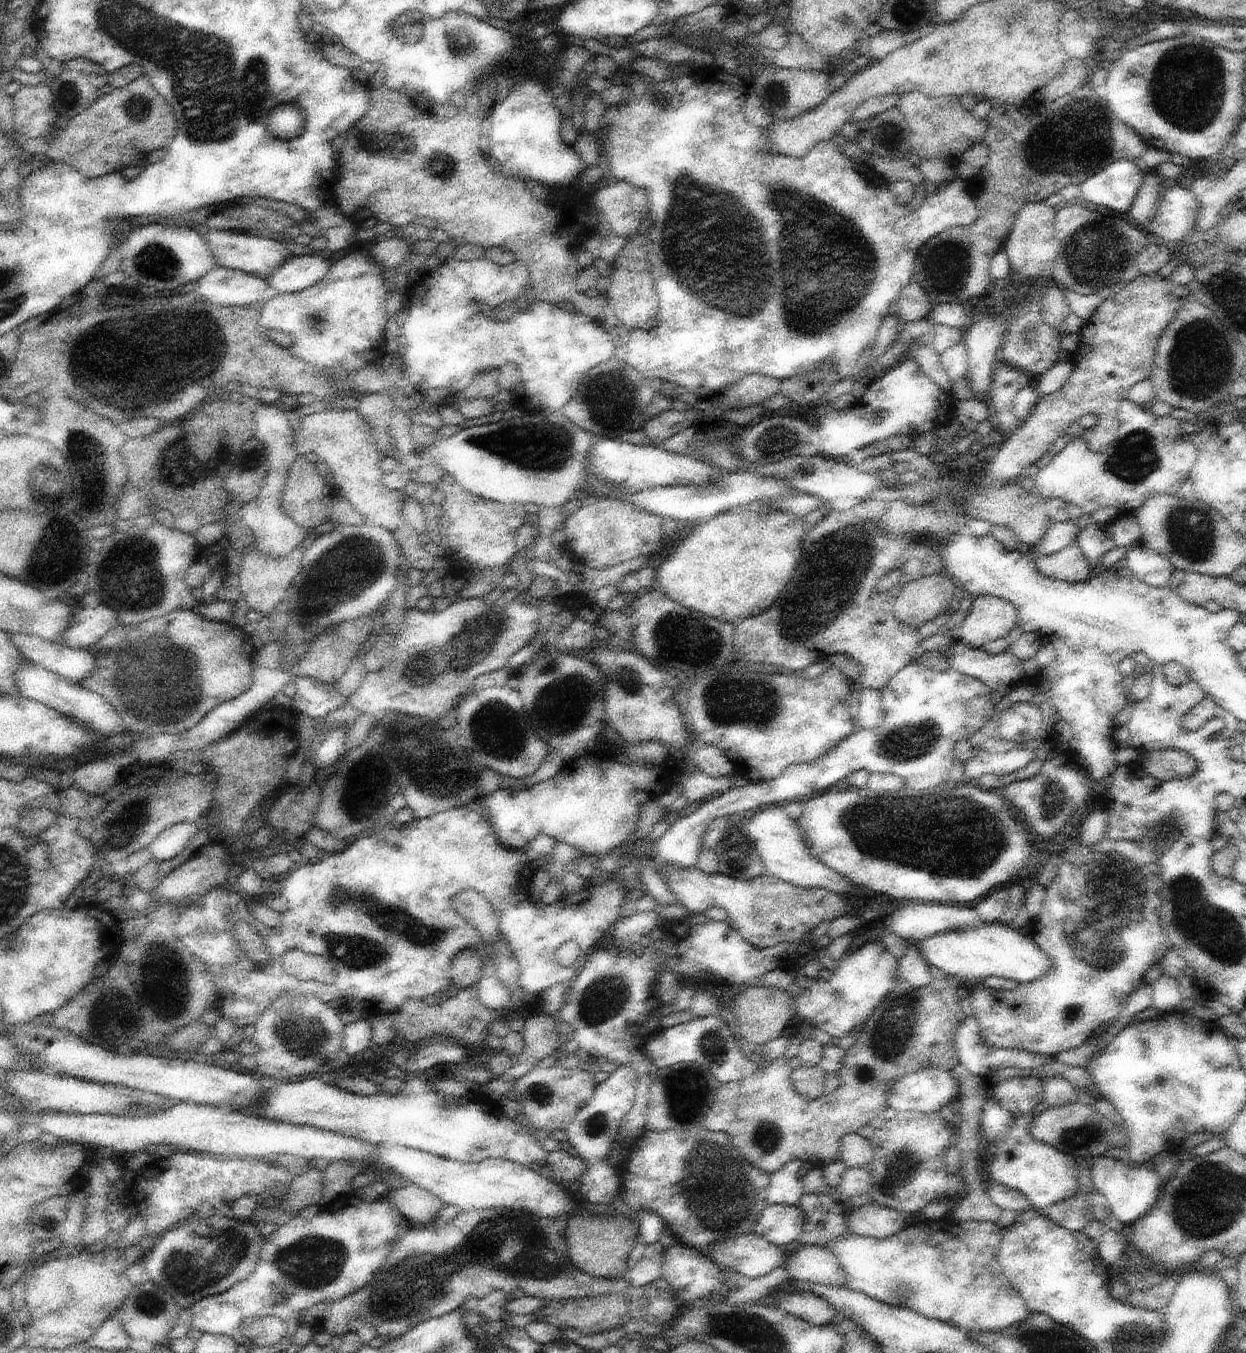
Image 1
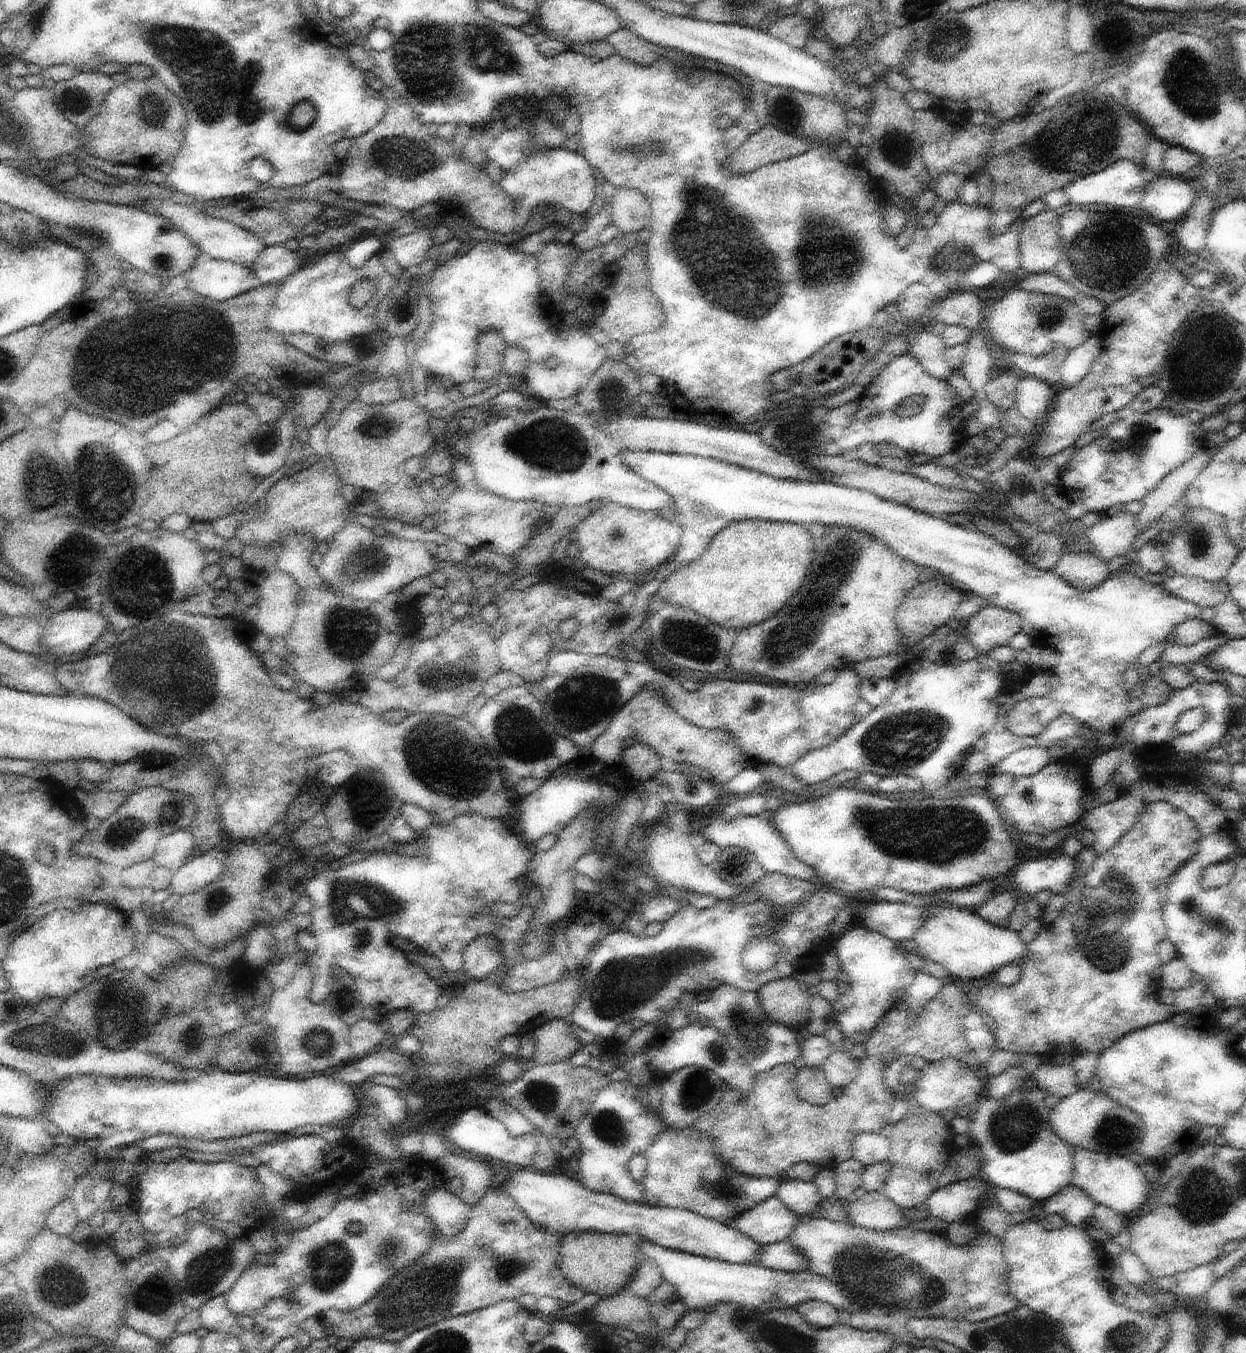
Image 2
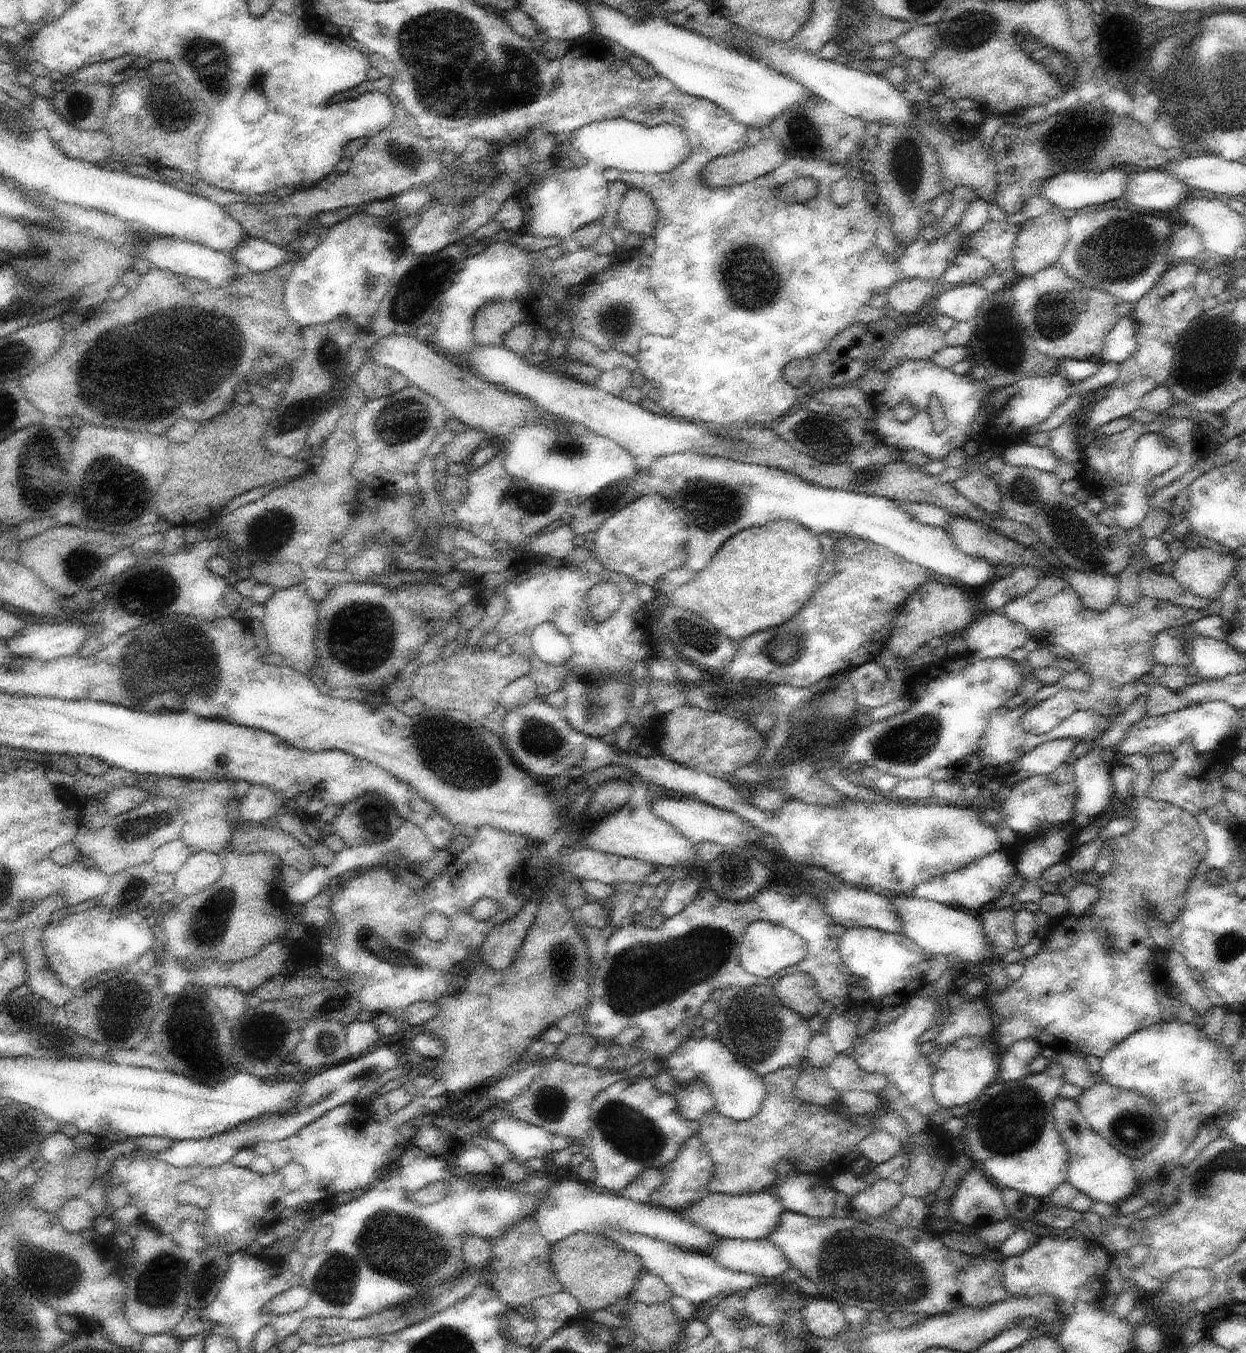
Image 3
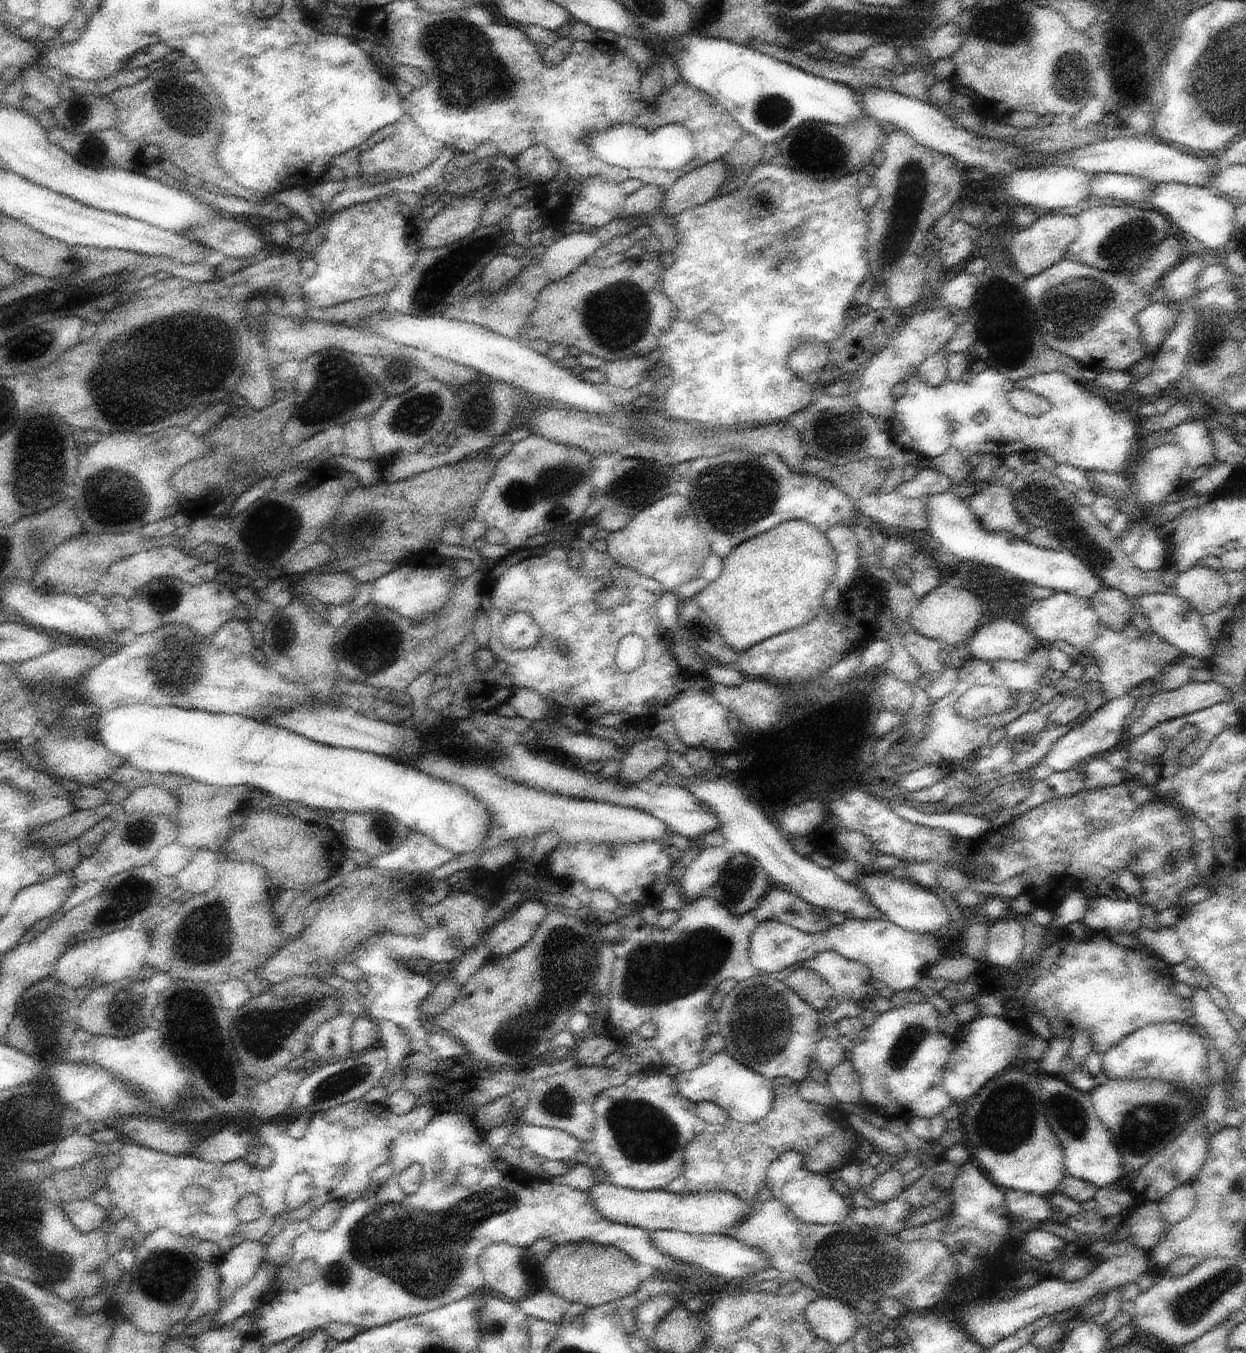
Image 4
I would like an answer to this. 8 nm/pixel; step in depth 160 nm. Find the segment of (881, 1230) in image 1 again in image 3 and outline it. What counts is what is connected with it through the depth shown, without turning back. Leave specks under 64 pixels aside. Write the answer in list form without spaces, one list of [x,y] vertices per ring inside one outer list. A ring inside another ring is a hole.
[[[880,1179],[864,1192],[851,1198],[852,1210],[865,1212],[869,1217],[881,1217],[887,1212],[894,1211],[898,1203],[904,1198],[901,1183]]]

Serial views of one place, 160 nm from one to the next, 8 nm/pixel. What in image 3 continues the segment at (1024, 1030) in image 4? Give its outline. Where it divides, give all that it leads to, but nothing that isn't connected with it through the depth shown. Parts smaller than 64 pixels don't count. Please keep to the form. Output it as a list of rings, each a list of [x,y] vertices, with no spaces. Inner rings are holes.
[[[994,1029],[987,1039],[980,1037],[962,1037],[960,1040],[947,1046],[936,1064],[933,1074],[933,1091],[936,1100],[945,1108],[972,1105],[992,1083],[997,1080],[1002,1064],[998,1032]],[[996,1032],[996,1034],[994,1034]],[[999,1044],[999,1046],[998,1046]]]

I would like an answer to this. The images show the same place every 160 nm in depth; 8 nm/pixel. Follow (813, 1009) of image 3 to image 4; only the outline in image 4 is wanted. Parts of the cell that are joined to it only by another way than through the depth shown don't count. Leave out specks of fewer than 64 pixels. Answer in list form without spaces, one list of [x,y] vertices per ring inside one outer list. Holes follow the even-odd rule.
[[[810,968],[797,969],[786,978],[788,986],[799,994],[812,1008],[817,1011],[827,1008],[830,998],[833,997],[833,988]]]

